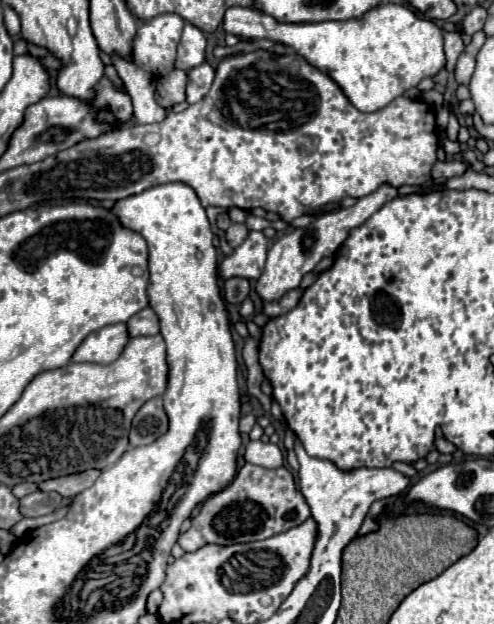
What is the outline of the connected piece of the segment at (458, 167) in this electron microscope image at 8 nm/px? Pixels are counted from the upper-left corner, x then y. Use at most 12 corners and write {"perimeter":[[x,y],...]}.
{"perimeter":[[451,160],[437,162],[433,178],[463,176],[471,166],[467,162]]}

